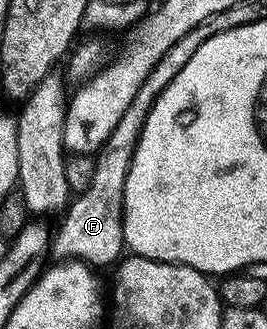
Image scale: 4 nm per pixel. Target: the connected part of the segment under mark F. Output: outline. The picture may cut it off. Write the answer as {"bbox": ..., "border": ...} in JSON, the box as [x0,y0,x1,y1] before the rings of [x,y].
{"bbox":[50,22,225,268],"border":[[[219,22],[217,24],[204,23],[203,26],[182,39],[155,68],[148,84],[142,88],[141,94],[133,102],[133,106],[129,108],[120,125],[117,126],[113,138],[98,155],[99,164],[93,174],[91,187],[80,199],[78,197],[68,207],[59,234],[57,230],[52,239],[50,257],[56,263],[76,260],[90,267],[99,268],[99,266],[111,265],[114,267],[122,259],[127,248],[123,224],[125,186],[128,182],[128,174],[131,173],[132,162],[135,160],[136,146],[139,145],[143,127],[156,104],[156,98],[168,88],[174,78],[177,78],[177,74],[189,64],[190,59],[205,41],[225,32],[225,26],[221,26]]]}

